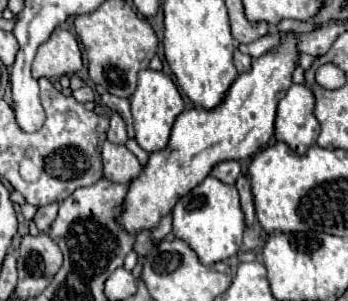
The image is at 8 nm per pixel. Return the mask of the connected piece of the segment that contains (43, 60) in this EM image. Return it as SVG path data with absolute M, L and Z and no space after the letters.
M55 29L47 43L43 43L37 49L35 61L33 61L33 77L63 77L63 75L73 75L81 71L83 61L81 61L81 51L77 39L65 31L65 29Z

